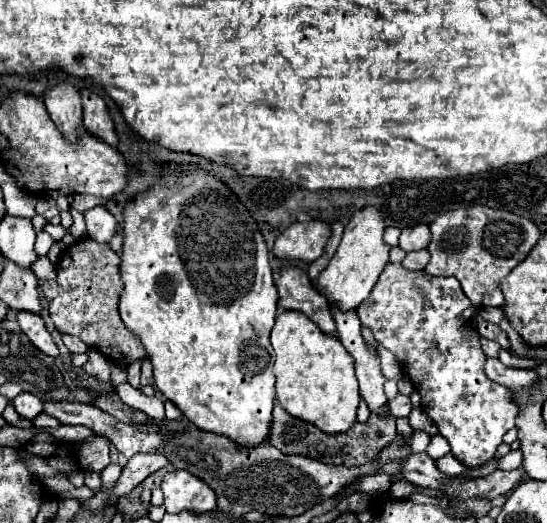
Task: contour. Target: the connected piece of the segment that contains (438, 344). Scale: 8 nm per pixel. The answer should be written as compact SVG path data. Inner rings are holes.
M387 264L371 296L357 306L357 316L361 326L371 328L375 340L399 360L403 374L419 386L421 408L437 424L439 434L449 440L451 454L467 468L473 468L495 456L503 434L515 426L519 406L513 400L511 388L489 380L485 374L483 366L487 356L481 348L481 336L473 324L461 316L469 306L471 300L461 290L457 278L441 278L431 276L425 270L413 272L401 264Z

